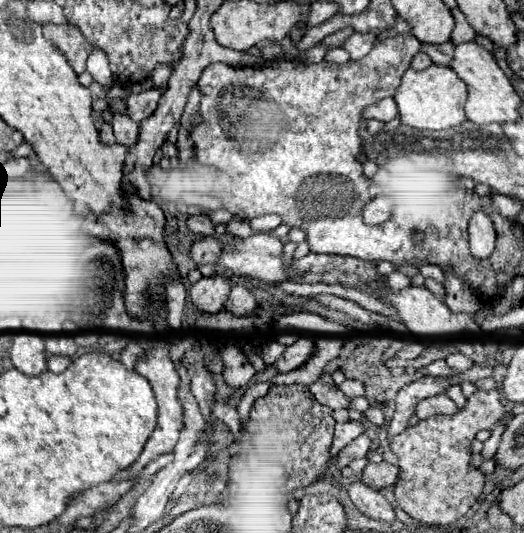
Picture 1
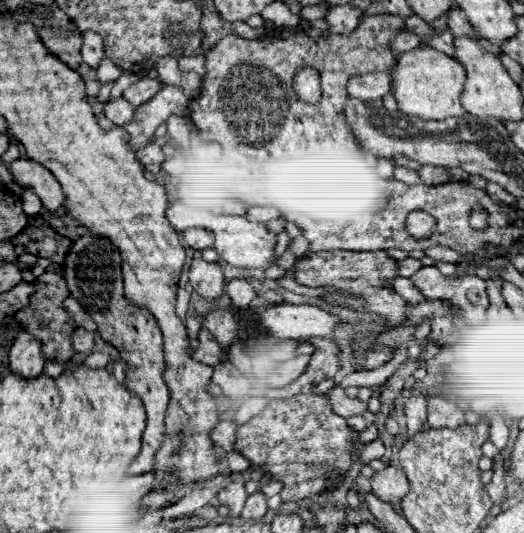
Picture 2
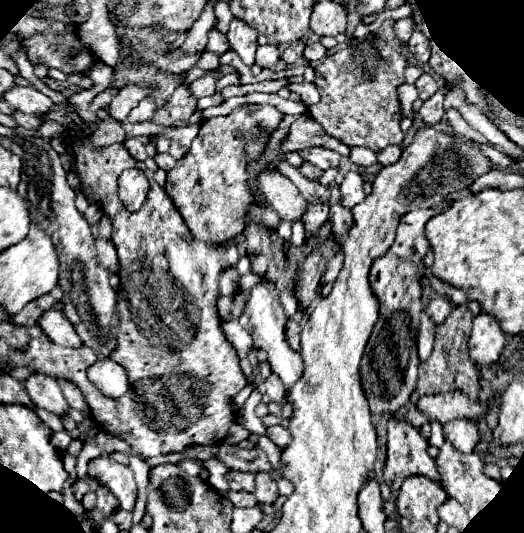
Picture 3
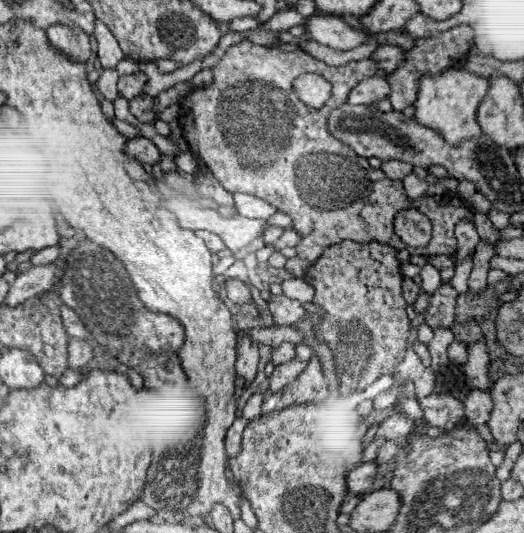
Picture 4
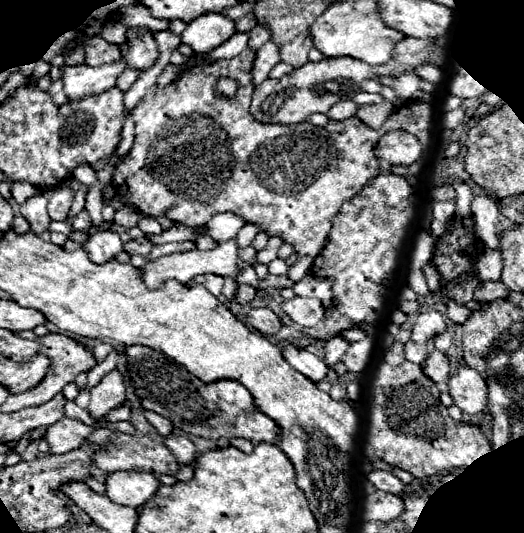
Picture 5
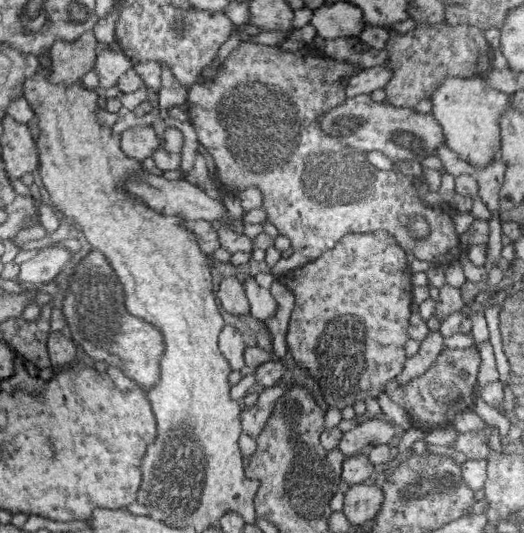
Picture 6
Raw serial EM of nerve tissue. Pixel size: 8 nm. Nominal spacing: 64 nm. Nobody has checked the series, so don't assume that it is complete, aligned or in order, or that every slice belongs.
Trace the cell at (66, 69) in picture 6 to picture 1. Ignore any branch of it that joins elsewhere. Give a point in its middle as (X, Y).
(68, 40)

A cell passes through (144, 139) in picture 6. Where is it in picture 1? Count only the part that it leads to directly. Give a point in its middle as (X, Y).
(157, 176)

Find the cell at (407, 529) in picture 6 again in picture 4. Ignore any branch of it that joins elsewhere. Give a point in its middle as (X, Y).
(455, 489)

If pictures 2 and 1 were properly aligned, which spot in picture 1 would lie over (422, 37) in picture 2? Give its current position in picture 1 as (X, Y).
(429, 56)

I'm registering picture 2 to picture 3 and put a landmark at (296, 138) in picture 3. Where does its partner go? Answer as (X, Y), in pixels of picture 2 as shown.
(318, 365)

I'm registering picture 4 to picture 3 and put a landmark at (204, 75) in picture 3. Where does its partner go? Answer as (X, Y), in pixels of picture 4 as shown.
(445, 356)

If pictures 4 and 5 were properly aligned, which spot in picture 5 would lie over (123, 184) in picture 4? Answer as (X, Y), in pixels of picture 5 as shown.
(112, 281)

